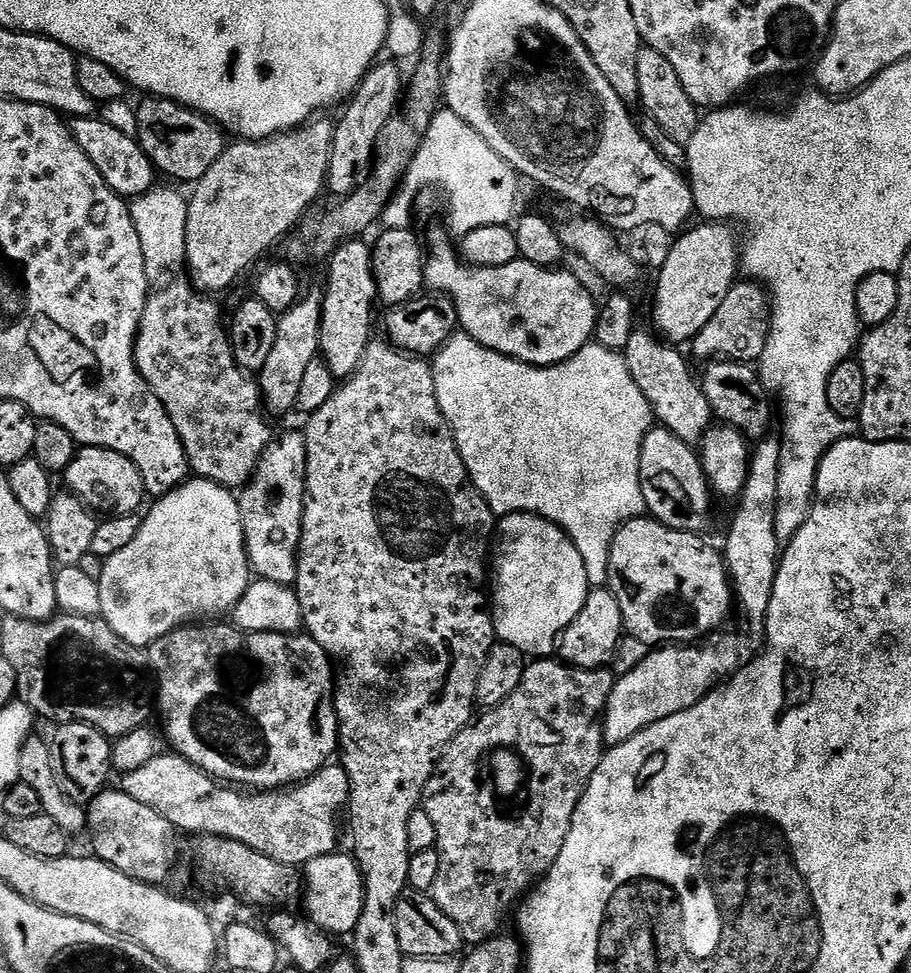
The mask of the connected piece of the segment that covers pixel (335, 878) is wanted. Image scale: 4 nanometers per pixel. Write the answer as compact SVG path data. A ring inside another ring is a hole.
M333 854L314 858L306 865L307 919L333 937L347 937L358 926L364 905L364 879L351 855Z

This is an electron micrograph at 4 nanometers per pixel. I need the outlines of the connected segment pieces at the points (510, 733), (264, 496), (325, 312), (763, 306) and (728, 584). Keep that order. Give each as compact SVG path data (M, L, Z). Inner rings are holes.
M556 658L533 659L525 667L518 690L514 690L514 694L510 698L506 698L506 702L502 702L502 706L487 709L484 713L477 715L451 740L447 750L441 756L440 763L436 765L436 772L424 790L422 801L422 811L430 814L431 820L436 824L438 830L436 847L440 849L441 869L438 870L438 882L434 882L430 895L432 901L438 906L438 910L442 910L442 914L446 914L446 918L450 918L450 922L454 922L458 926L458 930L464 935L465 945L485 944L487 940L497 935L501 931L500 923L507 918L508 911L510 911L510 916L521 897L552 869L558 854L562 854L562 842L566 842L566 834L570 830L574 810L606 751L604 708L608 705L608 699L616 682L617 677L613 676L608 668L573 668L572 665L565 664ZM500 756L510 756L516 760L519 781L512 792L504 792L503 788L500 788L498 770L496 770L496 762Z
M303 431L284 432L266 446L251 480L239 493L248 560L261 580L295 585L304 517L306 442Z
M353 238L337 245L328 264L328 281L322 291L322 330L320 356L330 366L330 374L343 382L353 376L374 339L372 307L377 307L376 279L372 261L372 244L364 238Z
M747 278L733 283L730 294L722 298L722 306L714 310L714 318L702 326L697 336L692 337L690 349L703 362L712 362L717 358L737 360L739 364L752 364L759 361L762 350L772 329L772 301L767 288Z
M633 518L618 530L610 550L607 587L622 606L627 635L642 638L649 646L668 646L673 642L700 642L720 630L715 628L723 626L728 611L734 608L734 589L723 551L707 544L704 538L694 532L670 529L653 518Z

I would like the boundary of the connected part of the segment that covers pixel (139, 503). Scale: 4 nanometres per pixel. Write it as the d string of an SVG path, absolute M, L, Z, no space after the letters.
M81 447L76 453L74 462L70 462L70 466L63 472L62 480L68 483L65 484L67 491L97 514L131 516L139 513L140 507L141 509L145 507L146 493L138 466L134 466L130 458L109 448Z

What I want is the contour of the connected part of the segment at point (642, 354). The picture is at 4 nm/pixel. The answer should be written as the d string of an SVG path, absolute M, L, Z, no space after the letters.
M643 330L633 332L630 342L624 347L622 353L624 361L628 363L634 382L638 383L638 388L650 402L657 423L672 431L684 443L691 446L699 445L714 424L710 402L706 398L701 381L697 377L695 380L688 373L688 364L680 353L683 351L653 336Z

